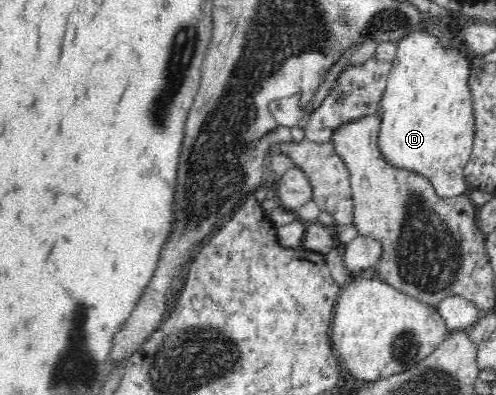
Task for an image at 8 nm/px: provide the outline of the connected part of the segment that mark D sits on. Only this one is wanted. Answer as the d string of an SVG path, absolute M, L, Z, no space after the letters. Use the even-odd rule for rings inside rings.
M412 33L396 42L392 68L379 101L376 142L381 161L389 169L399 169L408 176L423 177L441 198L457 198L467 187L464 170L472 153L475 129L471 94L467 88L472 60L459 51L458 44L437 42L431 36Z

